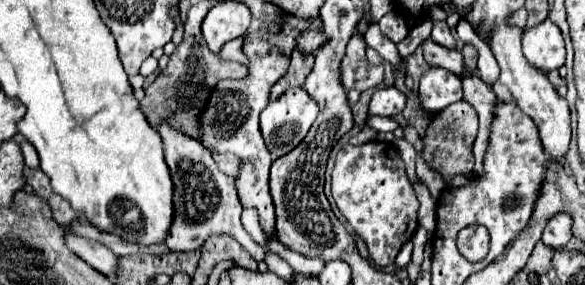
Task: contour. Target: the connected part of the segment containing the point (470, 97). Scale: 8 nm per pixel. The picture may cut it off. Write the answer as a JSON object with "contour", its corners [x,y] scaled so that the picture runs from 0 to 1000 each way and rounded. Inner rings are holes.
{"contour":[[[805,263],[798,277],[791,277],[791,347],[802,354],[815,404],[819,404],[819,467],[812,488],[812,586],[809,586],[809,614],[826,614],[826,558],[832,537],[832,495],[839,474],[839,418],[846,418],[846,361],[850,340],[843,326],[843,312],[822,284],[815,263]]]}

